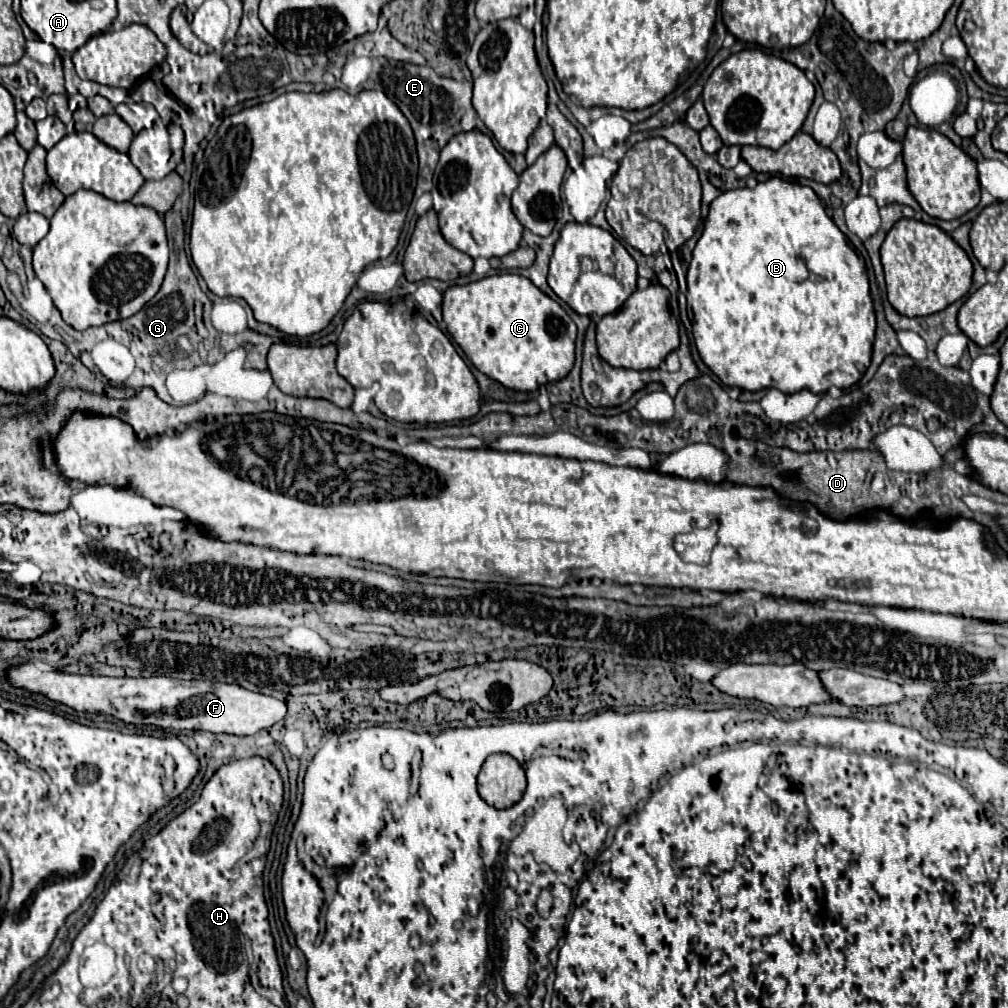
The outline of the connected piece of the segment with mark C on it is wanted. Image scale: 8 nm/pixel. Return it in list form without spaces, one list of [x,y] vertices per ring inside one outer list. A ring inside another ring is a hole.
[[[506,272],[486,276],[464,286],[450,286],[444,294],[442,314],[446,314],[446,330],[464,350],[468,360],[482,374],[498,380],[506,388],[534,392],[538,390],[538,386],[560,380],[572,370],[576,324],[556,300],[546,296],[540,288],[534,288],[534,284],[526,280],[526,276]]]

